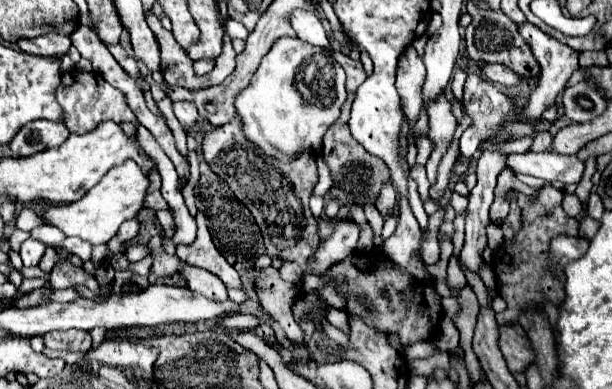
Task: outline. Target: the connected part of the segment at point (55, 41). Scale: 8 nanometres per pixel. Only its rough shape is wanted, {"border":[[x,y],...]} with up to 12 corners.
{"border":[[65,34],[25,38],[17,48],[35,56],[69,52],[71,38]]}

